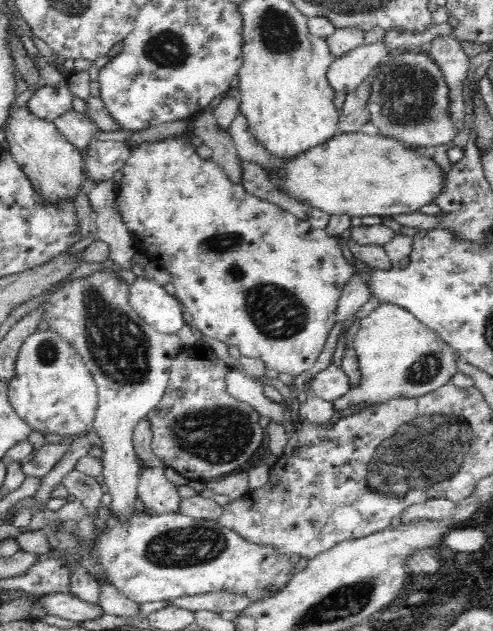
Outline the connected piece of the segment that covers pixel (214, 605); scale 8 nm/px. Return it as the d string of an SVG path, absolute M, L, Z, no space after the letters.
M216 591L216 593L174 598L170 600L169 605L194 612L206 610L218 614L222 611L236 611L239 613L250 605L250 600L248 600L248 597L229 595L226 591Z

